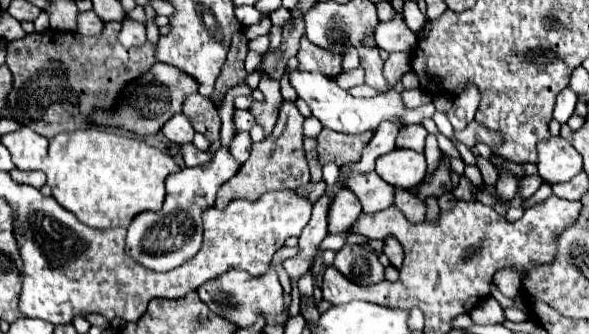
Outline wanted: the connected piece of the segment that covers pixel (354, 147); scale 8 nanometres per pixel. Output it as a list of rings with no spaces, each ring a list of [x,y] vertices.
[[[323,130],[317,136],[319,162],[321,164],[335,162],[337,166],[343,166],[347,162],[355,162],[361,158],[361,150],[367,146],[371,136],[373,136],[373,132],[349,136],[349,134],[339,134],[333,130]]]

